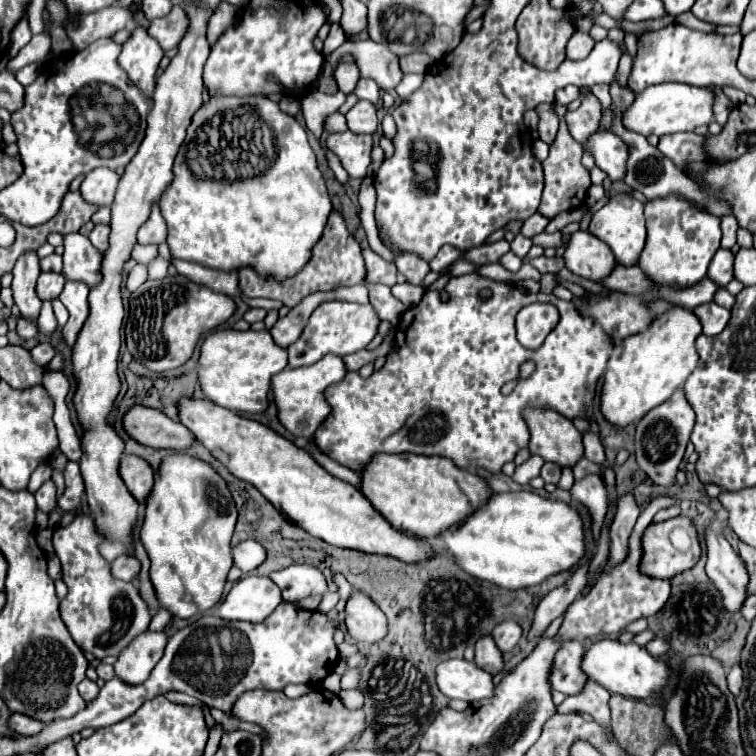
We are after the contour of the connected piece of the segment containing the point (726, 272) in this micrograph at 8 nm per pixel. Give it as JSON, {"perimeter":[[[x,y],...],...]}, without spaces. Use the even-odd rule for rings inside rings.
{"perimeter":[[[720,248],[716,252],[716,256],[712,258],[712,262],[710,262],[708,278],[712,282],[716,282],[718,286],[726,286],[734,278],[732,264],[734,264],[734,254],[730,250],[726,250],[726,248]]]}

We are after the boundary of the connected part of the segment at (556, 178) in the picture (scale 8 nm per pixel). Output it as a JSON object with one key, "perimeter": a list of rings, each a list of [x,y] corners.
{"perimeter":[[[556,104],[556,112],[560,114],[560,130],[556,140],[550,146],[550,156],[542,162],[544,168],[544,194],[542,194],[542,202],[538,206],[538,212],[546,218],[554,218],[560,212],[566,210],[574,210],[580,208],[580,204],[584,204],[586,198],[586,190],[590,188],[590,174],[588,170],[582,166],[580,158],[584,154],[582,144],[578,144],[566,130],[564,126],[564,114],[566,114],[566,106],[558,106]]]}

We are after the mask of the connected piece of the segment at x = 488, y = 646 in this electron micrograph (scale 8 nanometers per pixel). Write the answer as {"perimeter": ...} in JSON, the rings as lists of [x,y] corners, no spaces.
{"perimeter":[[[480,638],[480,642],[476,642],[476,664],[492,676],[504,670],[504,656],[500,654],[492,638]]]}

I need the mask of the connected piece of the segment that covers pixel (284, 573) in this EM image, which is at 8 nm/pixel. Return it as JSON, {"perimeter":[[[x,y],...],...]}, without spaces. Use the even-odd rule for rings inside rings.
{"perimeter":[[[292,564],[270,576],[282,590],[286,602],[300,602],[308,596],[322,596],[326,592],[326,580],[322,572],[308,564]]]}

